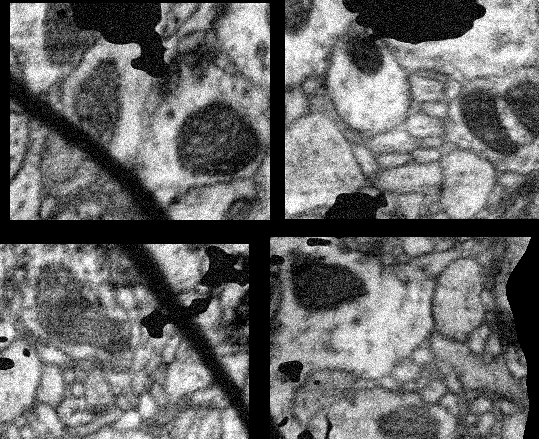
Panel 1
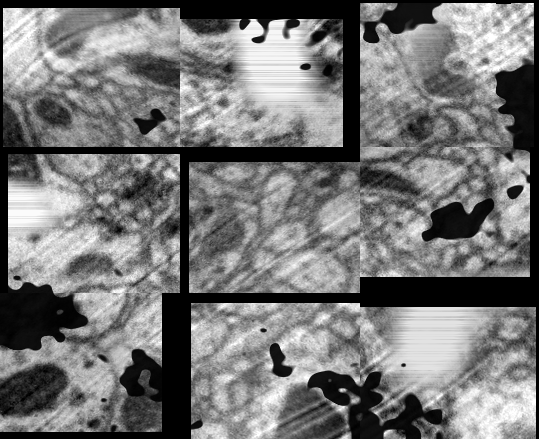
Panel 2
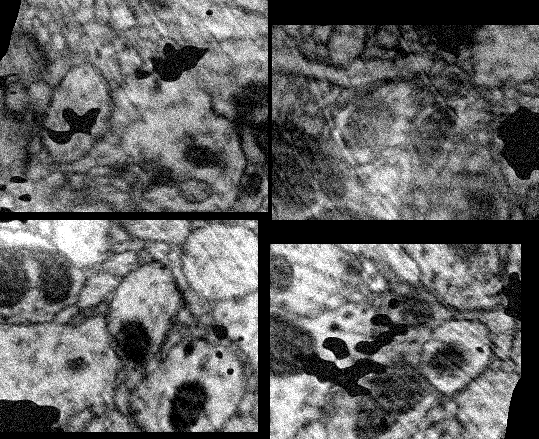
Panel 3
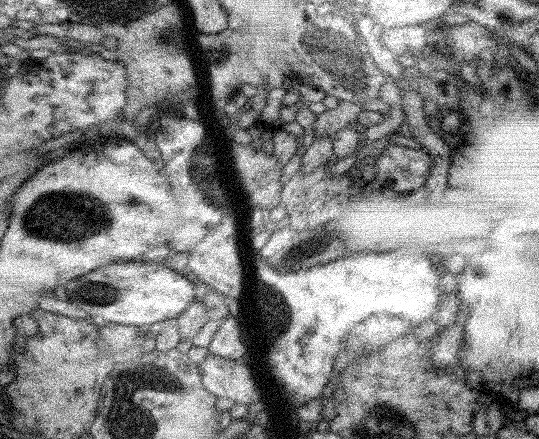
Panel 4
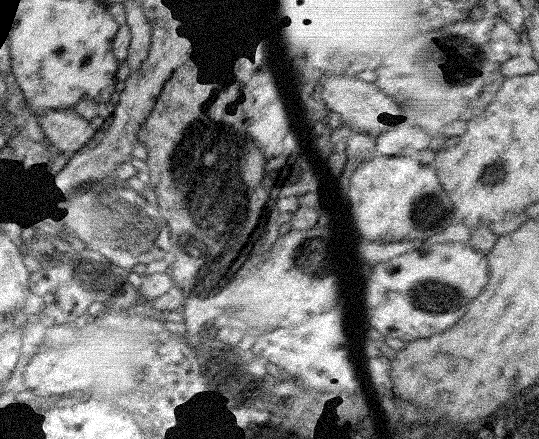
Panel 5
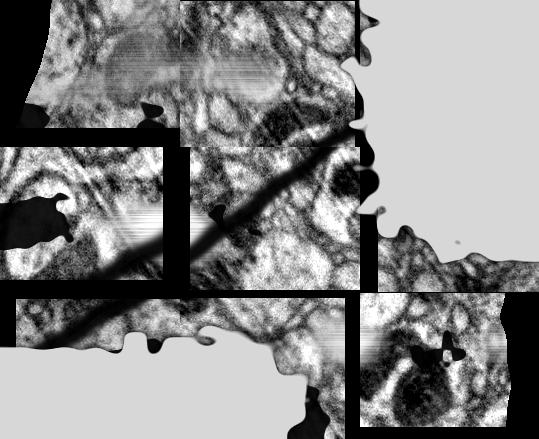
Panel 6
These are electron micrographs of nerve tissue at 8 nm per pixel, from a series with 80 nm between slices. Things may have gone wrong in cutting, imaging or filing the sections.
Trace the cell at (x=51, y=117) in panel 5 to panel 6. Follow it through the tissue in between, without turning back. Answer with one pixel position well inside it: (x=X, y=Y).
(x=337, y=29)

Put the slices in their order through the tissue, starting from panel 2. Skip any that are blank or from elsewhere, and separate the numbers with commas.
2, 4, 1, 6, 3, 5

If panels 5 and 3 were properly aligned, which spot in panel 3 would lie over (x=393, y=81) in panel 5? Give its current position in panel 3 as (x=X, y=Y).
(x=43, y=256)

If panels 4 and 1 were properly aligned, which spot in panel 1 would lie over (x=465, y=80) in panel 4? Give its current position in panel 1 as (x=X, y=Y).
(x=88, y=433)

